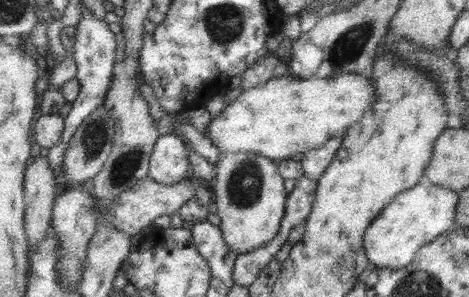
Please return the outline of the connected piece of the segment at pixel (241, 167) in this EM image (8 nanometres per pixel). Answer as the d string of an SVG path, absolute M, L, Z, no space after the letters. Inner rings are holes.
M254 153L220 154L216 167L217 177L211 188L226 243L239 255L272 241L280 233L289 203L290 193L286 193L281 167L272 159Z

